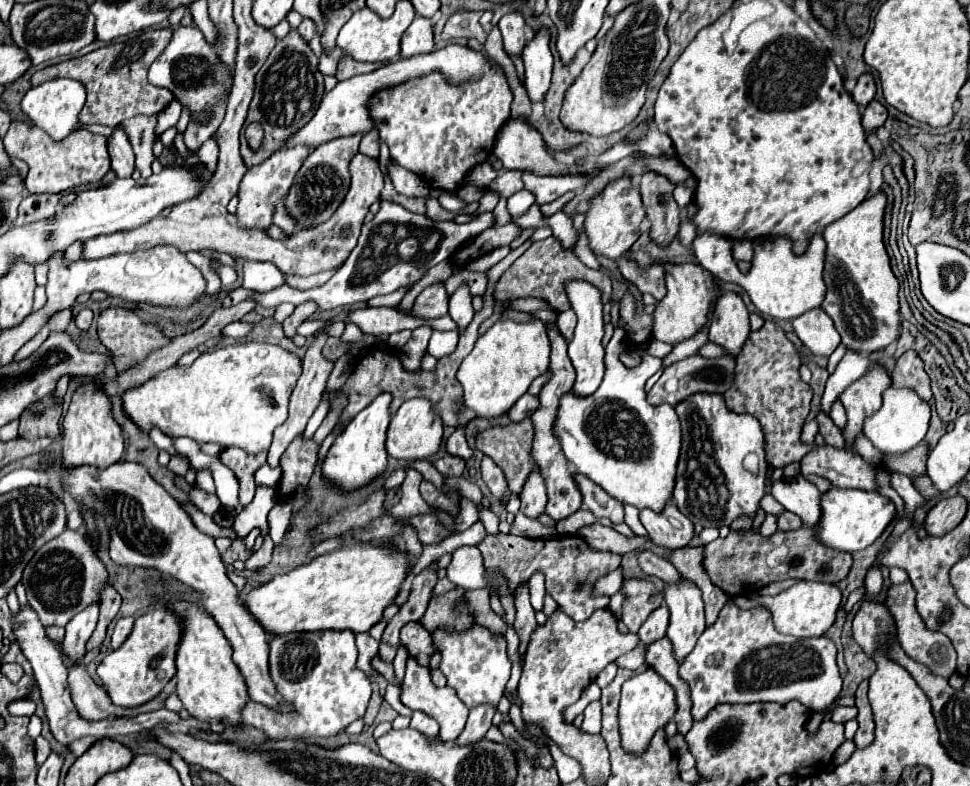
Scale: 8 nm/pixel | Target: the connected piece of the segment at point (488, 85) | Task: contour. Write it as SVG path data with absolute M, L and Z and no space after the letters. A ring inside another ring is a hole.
M499 64L481 80L457 86L433 72L377 94L373 98L373 126L399 166L417 174L429 188L453 192L465 184L469 170L491 156L495 136L511 116L511 102L513 92Z

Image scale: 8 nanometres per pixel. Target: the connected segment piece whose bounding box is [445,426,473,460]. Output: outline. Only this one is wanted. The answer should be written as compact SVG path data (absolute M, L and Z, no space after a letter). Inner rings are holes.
M455 428L455 432L447 438L447 442L445 442L445 446L447 446L447 452L451 454L451 456L461 456L461 458L465 458L465 460L469 460L471 458L471 454L473 454L473 450L467 446L467 440L465 440L465 432L463 432L465 428Z

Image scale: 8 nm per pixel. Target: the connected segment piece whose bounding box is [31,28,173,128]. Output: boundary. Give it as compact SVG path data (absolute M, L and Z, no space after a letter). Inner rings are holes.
M173 28L145 30L143 34L127 40L127 42L111 44L111 46L99 48L95 52L89 52L85 56L47 66L47 68L35 72L31 82L33 82L33 86L37 86L37 84L43 84L43 82L53 80L57 76L79 80L87 88L87 104L83 106L83 110L79 114L81 124L105 124L105 126L115 128L125 118L133 118L139 114L145 114L145 116L159 114L163 108L169 106L171 92L149 84L147 70L149 70L151 62L169 44L171 32L173 32Z

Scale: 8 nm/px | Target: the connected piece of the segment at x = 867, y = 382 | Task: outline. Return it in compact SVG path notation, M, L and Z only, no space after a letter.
M875 364L871 372L843 390L839 400L847 410L847 426L843 430L847 442L853 442L863 428L863 420L877 412L877 408L881 406L881 394L889 384L889 374Z

